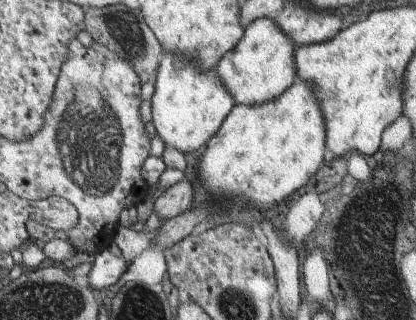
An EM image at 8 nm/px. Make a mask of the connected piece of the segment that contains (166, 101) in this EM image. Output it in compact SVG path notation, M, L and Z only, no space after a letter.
M171 52L162 54L161 65L155 73L155 90L151 101L151 120L164 145L177 149L182 155L194 153L206 145L206 141L220 129L222 122L235 106L233 97L218 79L215 71L200 72L195 64L183 56Z

